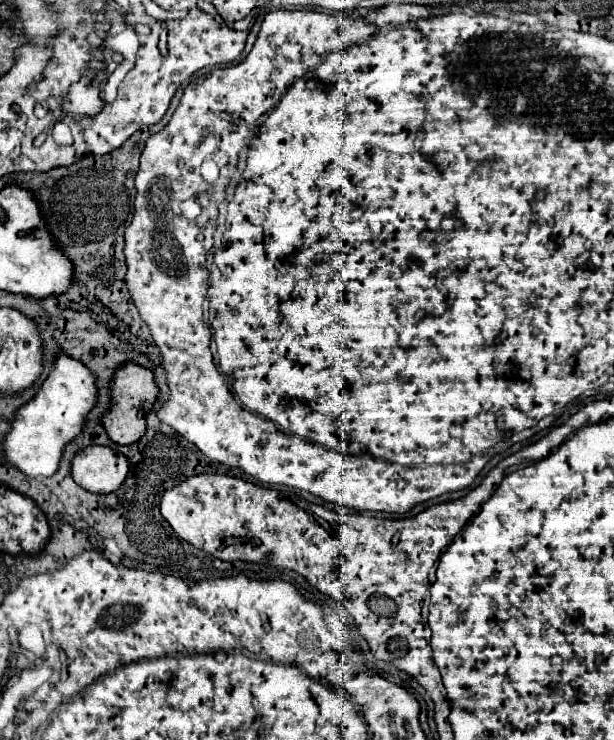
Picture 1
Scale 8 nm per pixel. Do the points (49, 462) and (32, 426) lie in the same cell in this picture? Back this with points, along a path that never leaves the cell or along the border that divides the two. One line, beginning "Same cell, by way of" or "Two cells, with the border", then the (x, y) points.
Same cell, by way of (44, 441)

